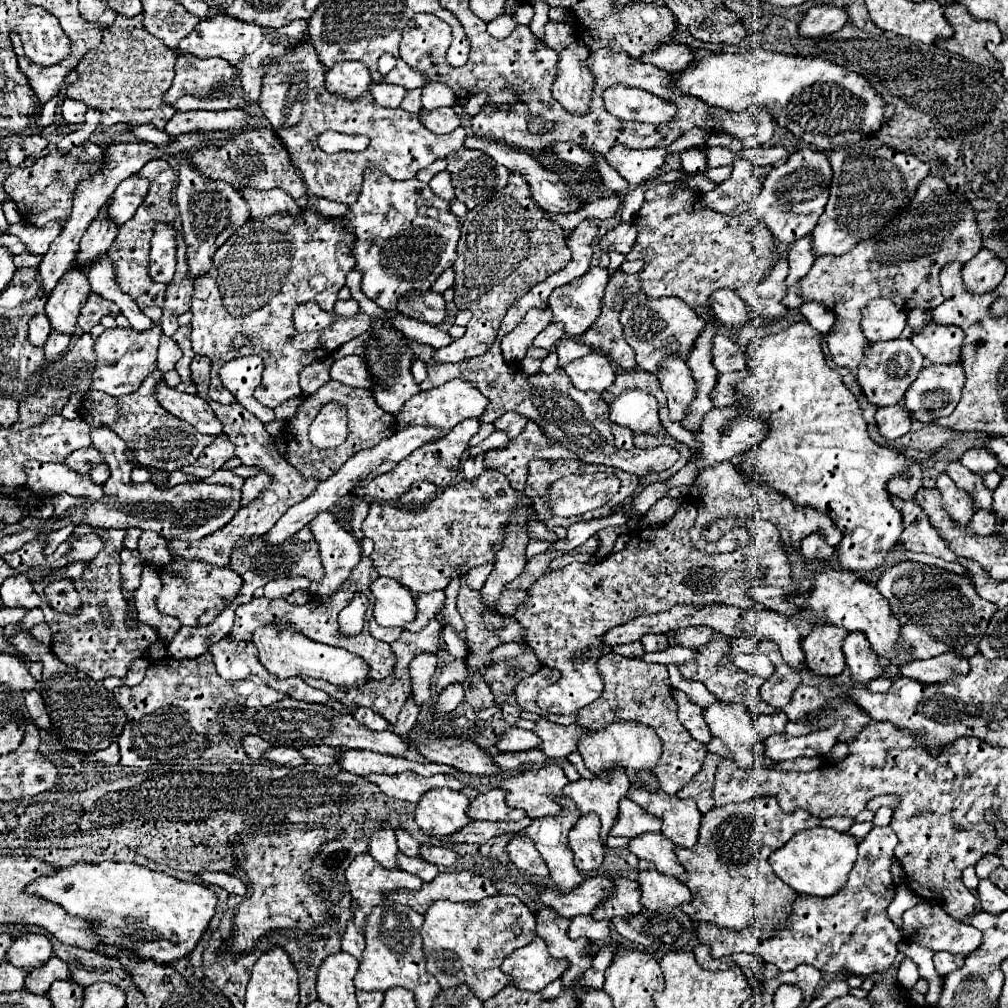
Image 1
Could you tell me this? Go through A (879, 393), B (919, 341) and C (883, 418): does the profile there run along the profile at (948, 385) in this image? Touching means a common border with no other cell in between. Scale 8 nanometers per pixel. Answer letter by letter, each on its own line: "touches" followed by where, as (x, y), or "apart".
A: touches (912, 382)
B: touches (942, 362)
C: touches (909, 411)

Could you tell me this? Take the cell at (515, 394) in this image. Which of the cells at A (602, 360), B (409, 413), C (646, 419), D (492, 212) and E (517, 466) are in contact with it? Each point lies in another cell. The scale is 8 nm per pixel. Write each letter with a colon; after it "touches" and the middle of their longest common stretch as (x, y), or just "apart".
A: touches (575, 386)
B: touches (471, 383)
C: touches (608, 410)
D: touches (459, 360)
E: touches (554, 437)

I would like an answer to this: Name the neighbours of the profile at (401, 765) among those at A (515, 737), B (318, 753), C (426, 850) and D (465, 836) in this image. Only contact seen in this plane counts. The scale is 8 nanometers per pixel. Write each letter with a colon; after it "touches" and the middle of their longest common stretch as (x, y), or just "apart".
A: apart
B: touches (335, 754)
C: apart
D: apart

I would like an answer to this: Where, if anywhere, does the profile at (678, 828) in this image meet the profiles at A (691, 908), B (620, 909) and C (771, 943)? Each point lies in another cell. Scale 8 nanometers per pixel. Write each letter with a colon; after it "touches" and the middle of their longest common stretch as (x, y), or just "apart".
A: touches (697, 838)
B: apart
C: apart

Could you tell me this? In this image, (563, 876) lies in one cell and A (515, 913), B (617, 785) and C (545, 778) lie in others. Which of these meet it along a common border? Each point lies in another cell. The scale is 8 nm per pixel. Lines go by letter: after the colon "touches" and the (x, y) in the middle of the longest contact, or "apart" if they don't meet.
A: apart
B: touches (574, 802)
C: touches (552, 815)

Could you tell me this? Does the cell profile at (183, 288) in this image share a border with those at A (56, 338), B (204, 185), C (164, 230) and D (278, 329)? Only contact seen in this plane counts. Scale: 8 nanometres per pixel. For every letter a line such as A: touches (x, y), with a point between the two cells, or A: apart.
A: apart
B: touches (186, 254)
C: touches (175, 259)
D: touches (192, 293)

